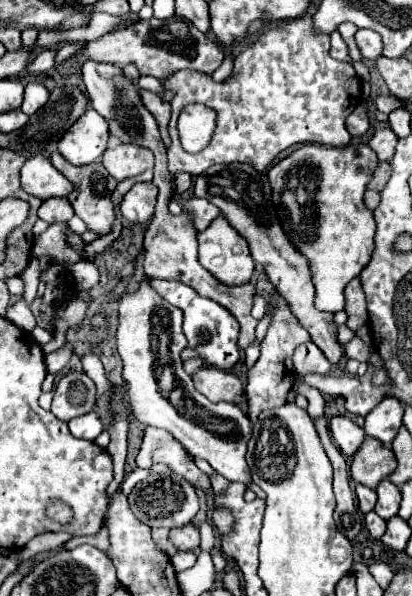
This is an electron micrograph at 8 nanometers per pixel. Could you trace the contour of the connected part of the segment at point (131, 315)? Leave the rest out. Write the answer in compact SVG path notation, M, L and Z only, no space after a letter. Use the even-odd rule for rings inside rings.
M145 279L137 293L127 295L119 301L119 327L117 327L117 351L123 361L123 379L125 379L125 397L129 403L129 411L135 421L143 425L163 427L171 431L183 447L193 455L209 461L209 465L227 475L229 481L239 481L243 485L251 485L251 473L245 461L247 441L251 437L249 419L245 419L243 411L235 403L211 403L205 395L195 391L191 377L183 371L181 351L185 349L185 335L181 331L181 309L165 303L151 287L149 279ZM159 345L167 347L169 359L165 363L173 369L177 381L177 407L163 397L157 379L157 367L161 365Z

